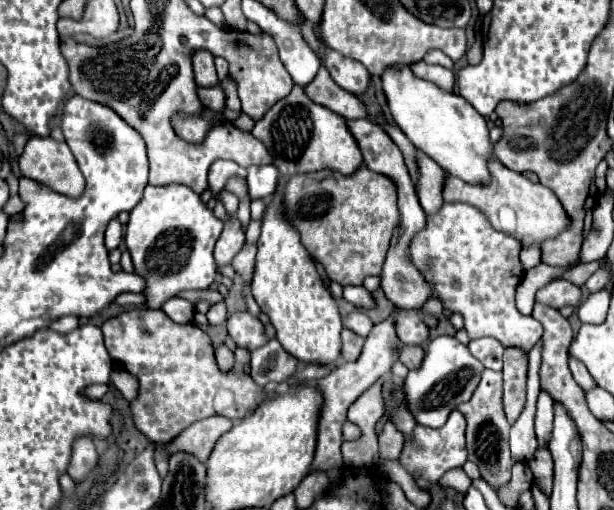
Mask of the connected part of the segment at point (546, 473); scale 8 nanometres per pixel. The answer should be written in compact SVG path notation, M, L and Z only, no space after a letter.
M537 448L533 460L529 462L529 468L533 472L533 478L541 480L545 484L545 492L551 492L551 482L553 482L553 460L547 450Z

